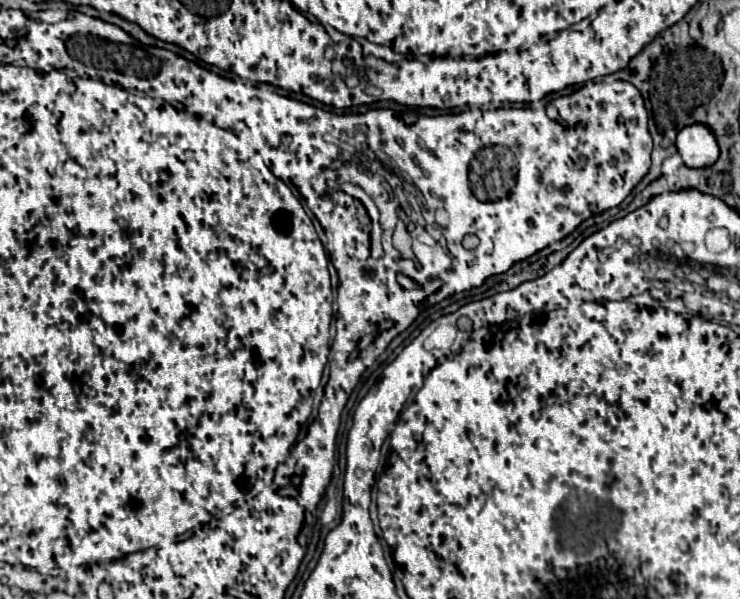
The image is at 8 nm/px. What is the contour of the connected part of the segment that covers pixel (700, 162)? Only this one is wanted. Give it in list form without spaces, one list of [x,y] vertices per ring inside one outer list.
[[[701,124],[683,128],[677,136],[677,150],[689,168],[707,168],[713,166],[719,158],[719,148],[713,132],[707,132]]]

